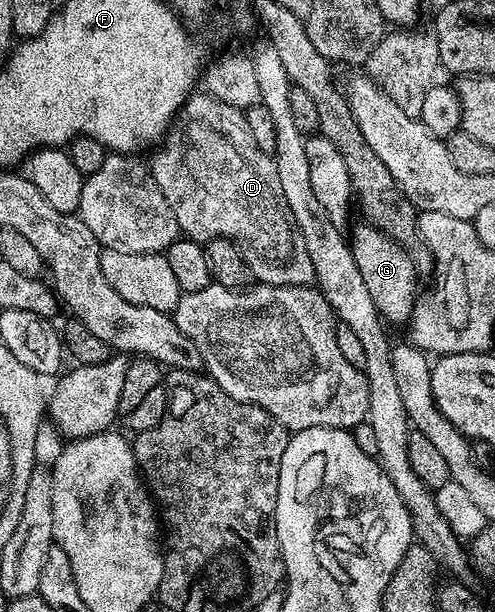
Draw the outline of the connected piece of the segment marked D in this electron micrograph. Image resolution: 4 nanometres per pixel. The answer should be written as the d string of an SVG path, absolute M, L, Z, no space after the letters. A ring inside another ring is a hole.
M193 92L184 101L183 108L176 114L172 125L168 127L168 133L164 135L162 141L155 147L154 153L156 155L153 156L152 162L150 161L152 175L158 184L158 188L162 188L162 196L166 196L170 208L174 208L174 216L178 220L183 237L191 238L192 241L201 244L207 244L214 238L231 238L240 249L240 254L249 268L251 277L260 284L283 286L291 283L293 280L304 280L307 279L304 277L309 277L308 254L304 251L304 241L300 235L300 230L296 226L296 221L292 219L292 213L288 210L286 200L282 196L282 184L278 184L278 168L276 167L275 157L262 152L262 148L258 148L258 144L254 144L254 135L250 132L250 124L245 111L234 108L230 104L222 104L222 100L218 100L207 92Z

